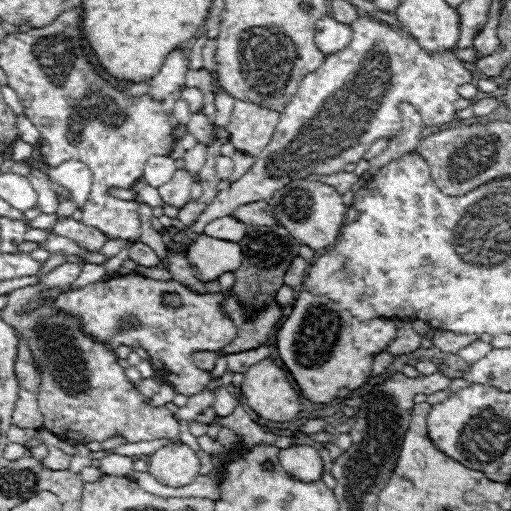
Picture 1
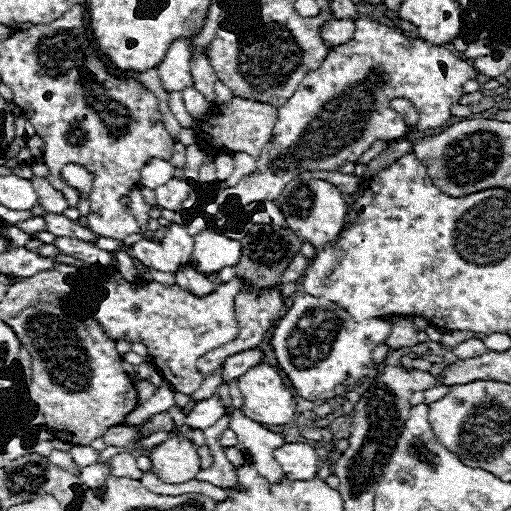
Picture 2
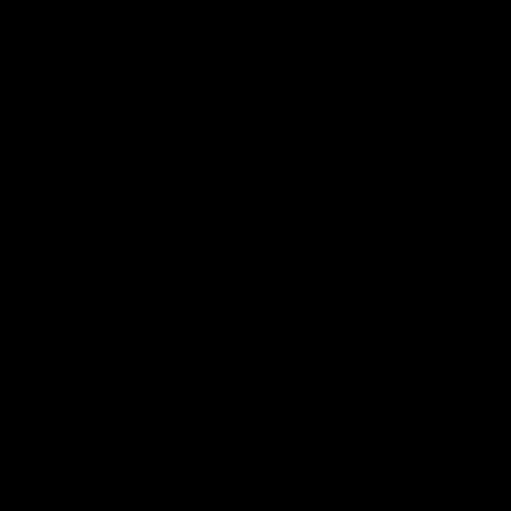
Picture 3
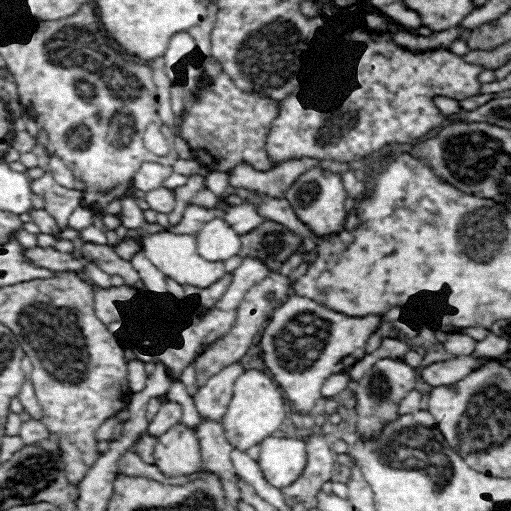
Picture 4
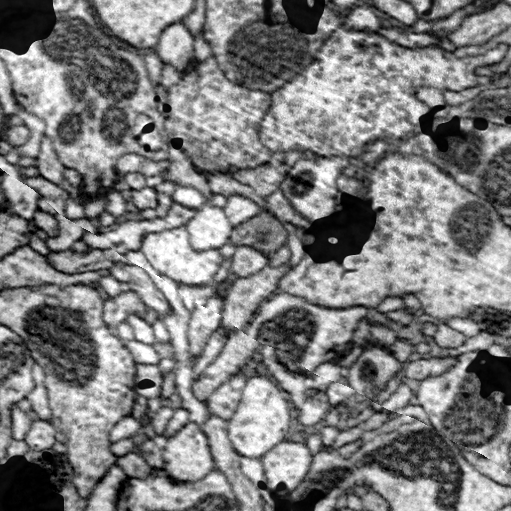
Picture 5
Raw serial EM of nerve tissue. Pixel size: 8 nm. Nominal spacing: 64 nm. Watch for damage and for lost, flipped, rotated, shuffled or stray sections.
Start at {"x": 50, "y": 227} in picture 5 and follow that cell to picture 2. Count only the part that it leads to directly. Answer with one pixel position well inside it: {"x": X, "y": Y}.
{"x": 58, "y": 226}

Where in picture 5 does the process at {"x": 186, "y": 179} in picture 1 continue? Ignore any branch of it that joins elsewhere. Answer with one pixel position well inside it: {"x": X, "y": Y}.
{"x": 147, "y": 198}

